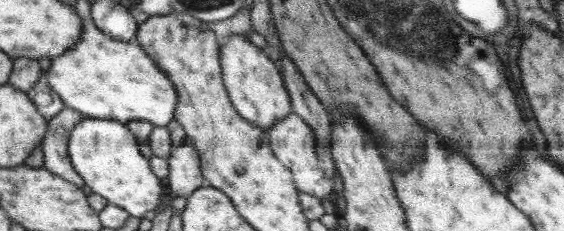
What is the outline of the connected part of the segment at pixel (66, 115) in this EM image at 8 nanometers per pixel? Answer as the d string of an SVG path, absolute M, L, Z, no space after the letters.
M65 106L57 115L49 120L48 133L45 134L43 146L44 165L43 167L59 177L63 177L82 188L86 183L75 171L68 153L69 136L71 130L83 115L71 107Z

